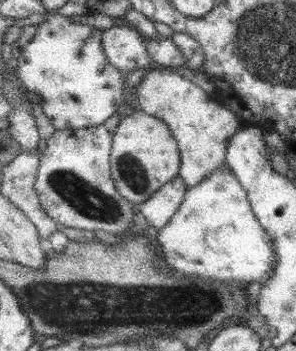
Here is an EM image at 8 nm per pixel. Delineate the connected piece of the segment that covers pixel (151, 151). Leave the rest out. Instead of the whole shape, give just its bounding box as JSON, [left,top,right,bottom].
[112,110,182,205]

